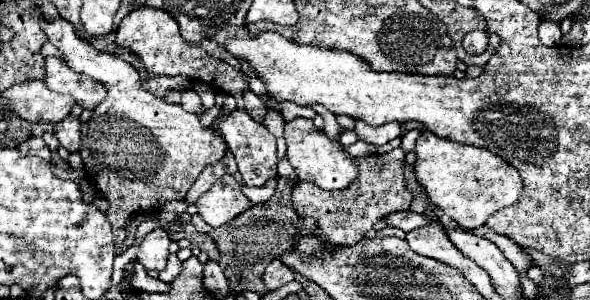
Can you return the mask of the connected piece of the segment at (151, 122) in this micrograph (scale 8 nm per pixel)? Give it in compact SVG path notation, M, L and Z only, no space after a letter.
M42 17L40 27L48 35L48 41L60 49L64 61L68 63L68 67L72 67L72 71L106 85L106 99L100 103L100 107L92 111L90 121L82 125L80 155L86 167L86 179L108 201L106 217L114 229L124 227L128 217L140 209L162 209L168 201L184 199L196 177L202 173L202 169L206 165L218 163L224 157L228 145L212 129L204 129L200 125L198 115L186 113L180 105L170 105L164 99L158 99L156 95L144 91L140 85L138 71L134 71L132 65L128 65L122 59L116 59L116 55L110 55L108 51L98 51L88 41L82 41L74 33L74 25L70 21L66 21L64 17L56 17L54 21Z

